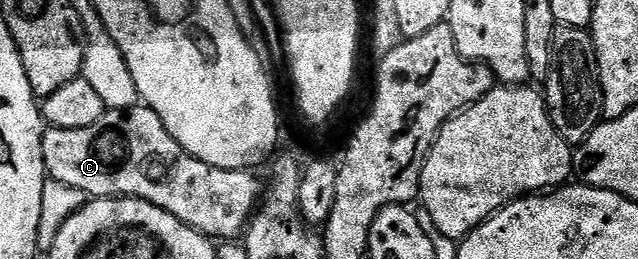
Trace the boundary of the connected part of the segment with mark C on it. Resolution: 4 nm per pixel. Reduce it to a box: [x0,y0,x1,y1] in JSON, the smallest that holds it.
[42,106,262,242]

